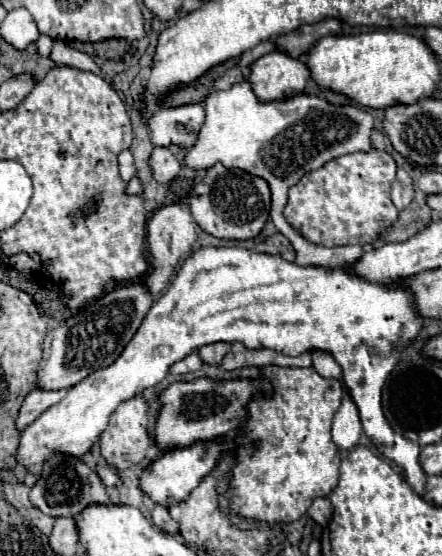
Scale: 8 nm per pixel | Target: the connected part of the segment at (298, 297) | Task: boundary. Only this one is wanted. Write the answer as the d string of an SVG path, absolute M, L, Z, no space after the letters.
M200 248L194 252L176 274L176 280L170 284L170 288L154 302L146 318L142 320L138 332L128 342L124 352L118 356L118 360L102 370L92 372L88 378L84 378L80 384L72 386L68 390L68 396L48 408L48 412L40 414L22 434L20 434L20 448L16 452L16 460L20 466L24 466L32 474L42 472L42 464L46 456L64 452L68 456L82 458L90 452L90 448L100 440L100 434L108 426L110 414L116 410L116 406L132 396L142 394L146 388L156 386L166 374L168 368L188 356L190 352L198 350L204 344L212 342L242 342L246 348L270 348L276 352L282 352L286 356L300 356L310 350L326 350L334 354L334 360L342 368L342 382L358 406L360 420L364 434L376 444L376 448L390 460L394 460L400 468L406 472L406 482L410 488L424 496L426 492L426 476L420 468L420 448L406 440L404 436L396 434L390 424L386 422L382 414L380 404L380 392L382 384L388 378L390 370L390 352L392 352L392 368L398 362L396 356L396 344L406 332L406 342L410 342L418 330L422 328L422 318L414 312L412 296L402 286L382 286L382 284L370 284L358 276L352 276L344 268L336 270L324 270L324 268L302 268L292 262L282 260L280 256L260 254L246 248Z

